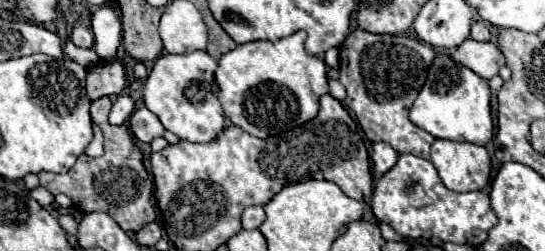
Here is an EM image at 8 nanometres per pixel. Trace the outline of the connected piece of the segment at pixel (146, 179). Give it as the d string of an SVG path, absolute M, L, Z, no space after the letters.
M103 96L91 104L91 118L101 128L105 138L105 154L99 158L89 158L81 154L75 166L67 174L41 172L39 180L51 194L67 194L73 204L83 212L107 212L123 230L137 232L149 222L155 222L157 212L153 206L153 180L143 166L141 150L135 146L133 136L125 124L113 126L109 124L111 98Z

